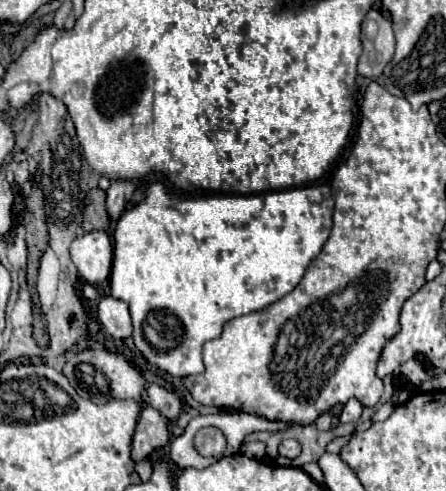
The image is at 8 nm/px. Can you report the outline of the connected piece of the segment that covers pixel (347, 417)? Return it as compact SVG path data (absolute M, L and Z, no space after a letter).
M351 398L351 400L345 404L345 408L343 408L341 416L339 416L339 422L341 422L341 424L357 422L357 420L359 420L359 416L361 416L361 412L363 412L363 406L361 406L355 398Z

